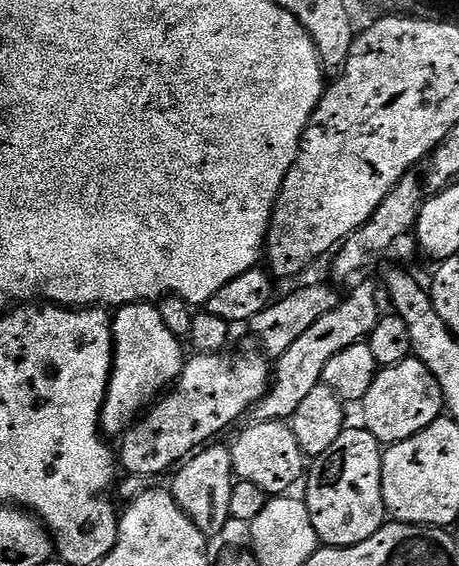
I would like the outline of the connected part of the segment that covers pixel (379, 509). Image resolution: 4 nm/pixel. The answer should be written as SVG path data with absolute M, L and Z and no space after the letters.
M349 426L326 449L326 453L315 456L313 465L306 475L308 495L306 502L310 509L310 521L314 521L314 533L317 540L326 547L353 547L378 533L386 522L384 498L382 497L382 445L363 426Z

